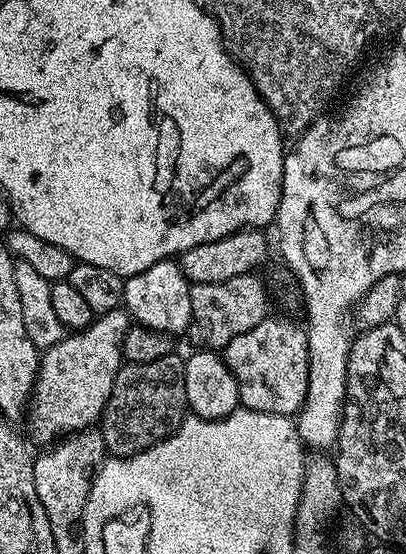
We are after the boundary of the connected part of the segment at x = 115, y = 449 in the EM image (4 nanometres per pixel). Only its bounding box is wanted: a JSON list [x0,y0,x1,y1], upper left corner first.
[98,354,189,456]

